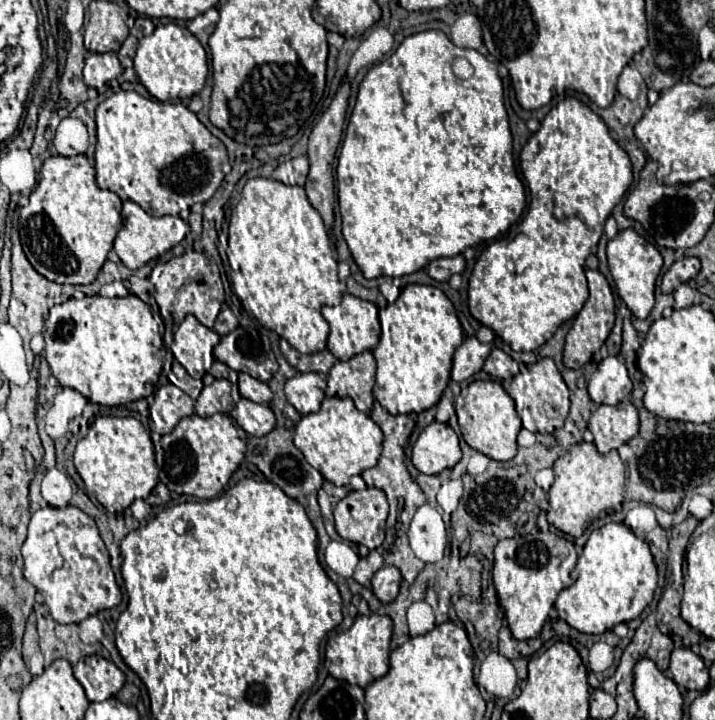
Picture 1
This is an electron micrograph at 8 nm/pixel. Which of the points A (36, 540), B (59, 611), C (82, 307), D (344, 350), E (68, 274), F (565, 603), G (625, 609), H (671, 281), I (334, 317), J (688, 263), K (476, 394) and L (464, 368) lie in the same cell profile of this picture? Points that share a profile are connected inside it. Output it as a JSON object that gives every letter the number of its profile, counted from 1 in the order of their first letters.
{"A":1,"B":1,"C":2,"D":3,"E":4,"F":5,"G":5,"H":6,"I":3,"J":6,"K":7,"L":8}

